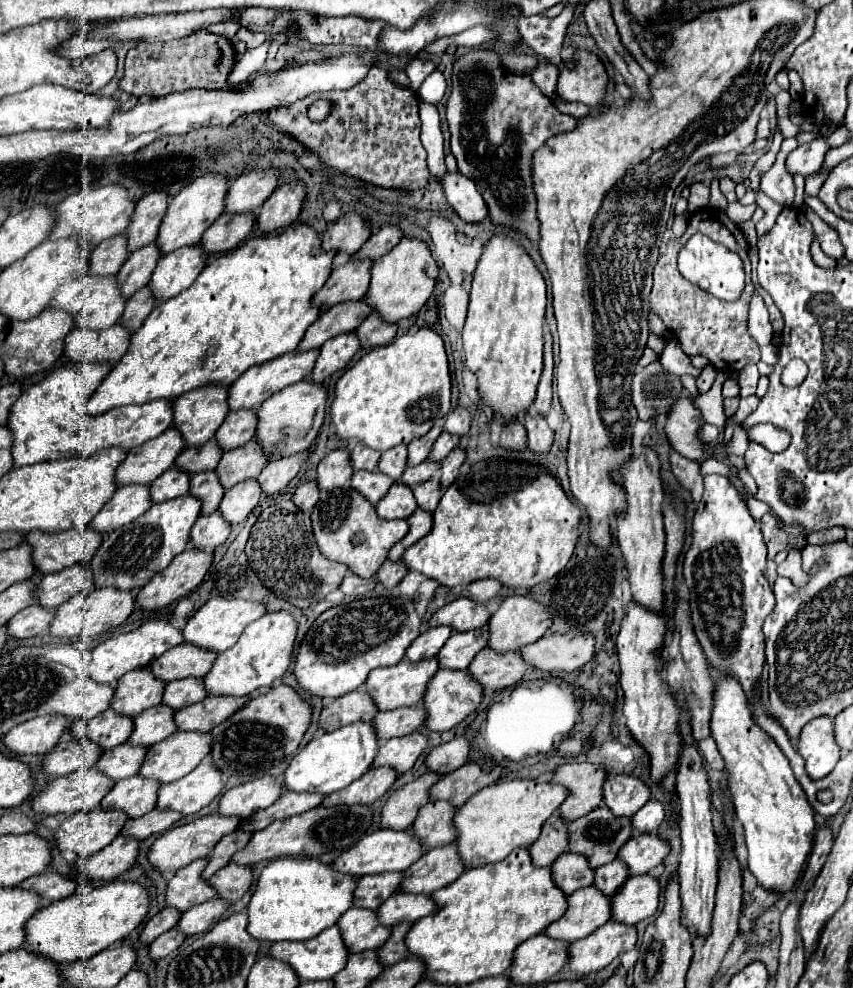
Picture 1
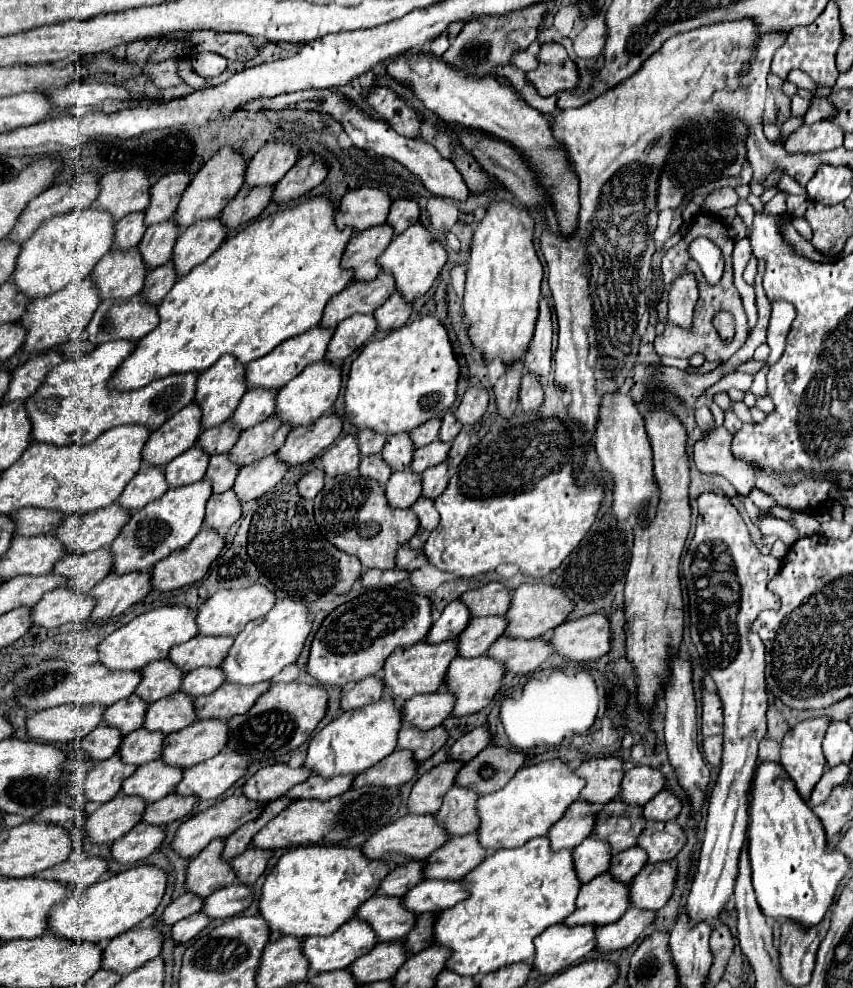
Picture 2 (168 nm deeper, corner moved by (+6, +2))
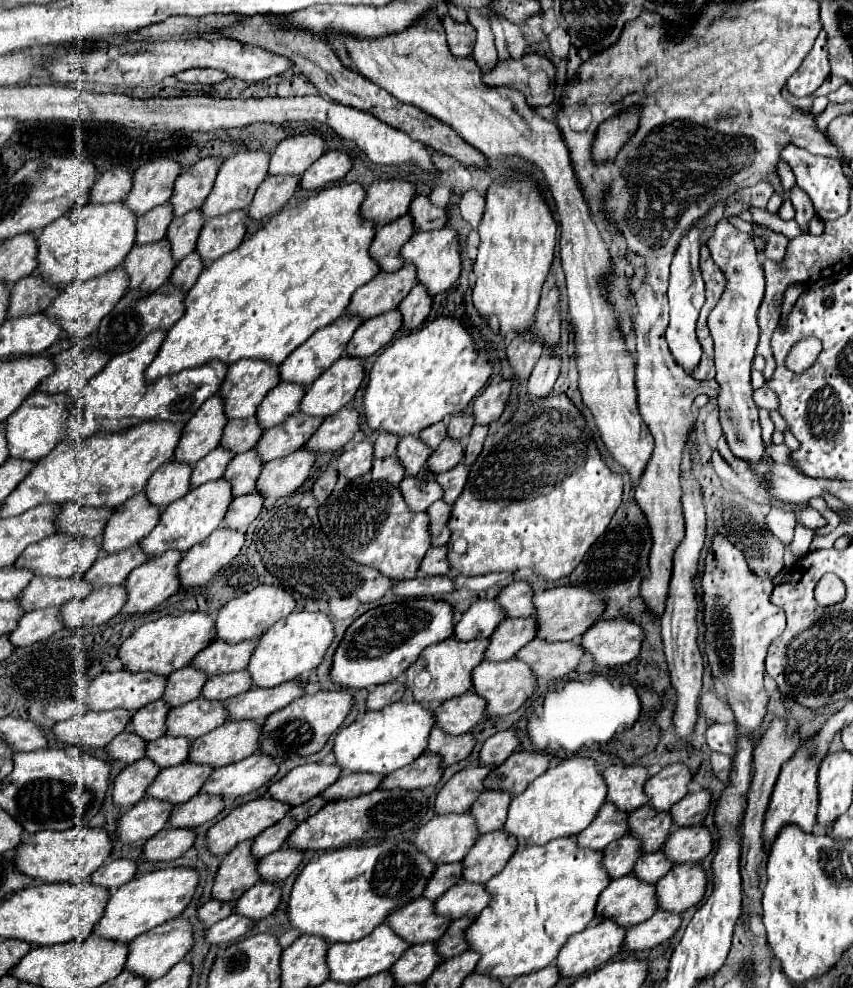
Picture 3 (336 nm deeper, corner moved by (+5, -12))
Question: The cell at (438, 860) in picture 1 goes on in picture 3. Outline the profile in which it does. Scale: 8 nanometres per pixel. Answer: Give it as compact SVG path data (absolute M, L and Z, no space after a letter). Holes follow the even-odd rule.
M492 831L482 835L462 861L462 881L486 883L496 873L504 869L512 853L516 851L516 841L504 831Z

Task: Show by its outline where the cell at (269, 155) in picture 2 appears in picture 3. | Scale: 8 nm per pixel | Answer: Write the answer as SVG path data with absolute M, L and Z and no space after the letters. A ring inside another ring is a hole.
M294 135L286 137L270 155L268 175L302 175L320 155L324 143L318 135Z

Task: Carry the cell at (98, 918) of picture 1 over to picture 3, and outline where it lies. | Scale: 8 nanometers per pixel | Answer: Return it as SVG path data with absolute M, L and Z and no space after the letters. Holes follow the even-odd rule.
M166 867L152 873L144 873L140 879L132 879L118 889L110 891L110 899L106 903L104 915L92 929L94 935L118 943L130 943L142 933L166 923L168 919L178 917L184 907L190 903L194 895L194 887L198 883L198 875L188 867Z

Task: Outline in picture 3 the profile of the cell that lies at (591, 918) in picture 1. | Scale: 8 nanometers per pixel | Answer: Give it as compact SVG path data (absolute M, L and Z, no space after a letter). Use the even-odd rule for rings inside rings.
M632 875L614 879L602 893L596 905L596 921L614 921L628 929L652 917L656 911L654 885L642 883Z

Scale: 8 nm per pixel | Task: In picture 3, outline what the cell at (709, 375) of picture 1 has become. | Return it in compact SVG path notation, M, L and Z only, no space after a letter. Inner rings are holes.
M766 385L760 389L753 390L753 400L758 408L763 408L768 411L779 409L779 401L776 394Z

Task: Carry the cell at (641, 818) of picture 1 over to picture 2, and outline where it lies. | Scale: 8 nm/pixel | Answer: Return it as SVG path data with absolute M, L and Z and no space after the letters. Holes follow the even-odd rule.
M661 791L657 797L653 797L645 807L645 817L649 821L671 821L681 813L681 799L673 791Z

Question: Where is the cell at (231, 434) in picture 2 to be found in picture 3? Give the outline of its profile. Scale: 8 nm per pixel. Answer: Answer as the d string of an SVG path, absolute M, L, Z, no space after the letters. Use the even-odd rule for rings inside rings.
M254 417L232 419L224 427L220 447L232 451L234 455L240 455L244 451L254 449L254 445L258 443L260 435L262 435L262 429L258 427L258 423L256 423Z

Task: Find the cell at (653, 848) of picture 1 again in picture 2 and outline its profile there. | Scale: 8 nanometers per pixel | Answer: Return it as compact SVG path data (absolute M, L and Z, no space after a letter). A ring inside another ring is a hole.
M649 821L645 831L639 837L639 847L647 849L651 861L671 861L683 849L687 837L683 827L675 821Z

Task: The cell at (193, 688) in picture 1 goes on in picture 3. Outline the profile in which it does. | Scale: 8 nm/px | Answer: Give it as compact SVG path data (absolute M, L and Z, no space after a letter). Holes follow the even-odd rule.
M236 671L228 675L210 677L202 687L202 697L212 701L226 701L228 697L240 695L252 687L248 671Z

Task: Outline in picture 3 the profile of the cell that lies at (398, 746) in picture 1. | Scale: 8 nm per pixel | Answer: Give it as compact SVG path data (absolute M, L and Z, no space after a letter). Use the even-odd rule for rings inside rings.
M432 729L428 737L428 747L426 753L436 753L442 759L442 767L448 767L452 763L458 763L470 755L474 747L474 737L470 733L466 735L446 735L442 729Z

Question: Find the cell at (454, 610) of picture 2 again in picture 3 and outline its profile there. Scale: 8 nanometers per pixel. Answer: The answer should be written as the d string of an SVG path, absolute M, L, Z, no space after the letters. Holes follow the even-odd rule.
M476 601L456 623L454 639L456 641L488 639L502 619L504 613L496 601Z

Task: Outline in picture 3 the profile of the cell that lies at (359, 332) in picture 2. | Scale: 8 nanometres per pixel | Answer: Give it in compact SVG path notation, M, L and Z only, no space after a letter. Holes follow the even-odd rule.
M396 309L364 321L356 329L352 341L346 347L348 357L356 357L356 359L364 361L370 355L374 355L378 349L382 349L394 337L394 333L400 329L400 321L402 319Z

